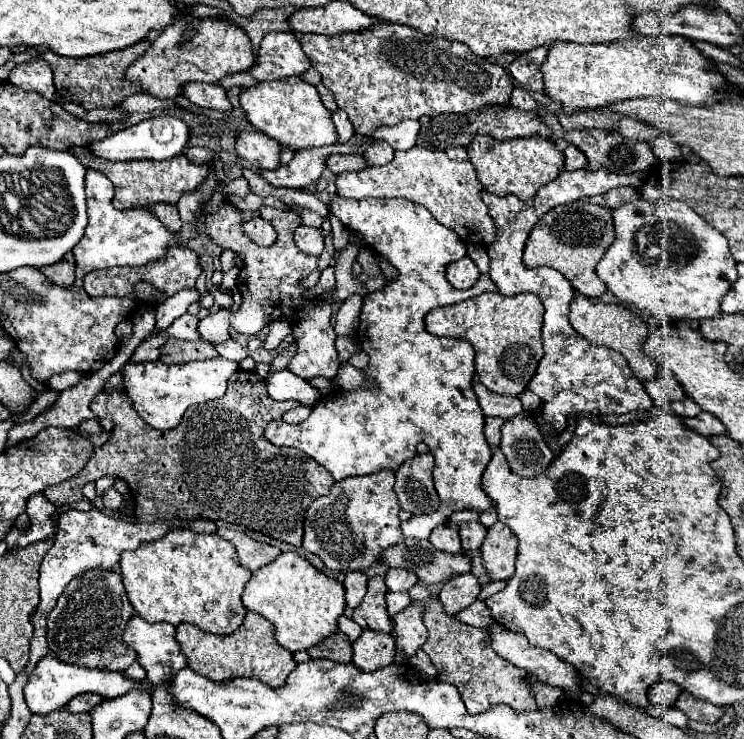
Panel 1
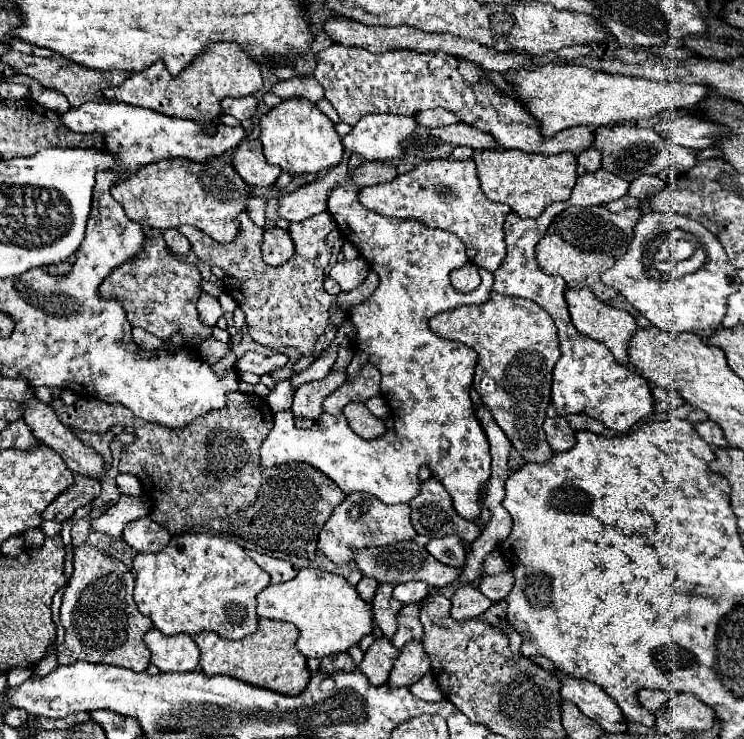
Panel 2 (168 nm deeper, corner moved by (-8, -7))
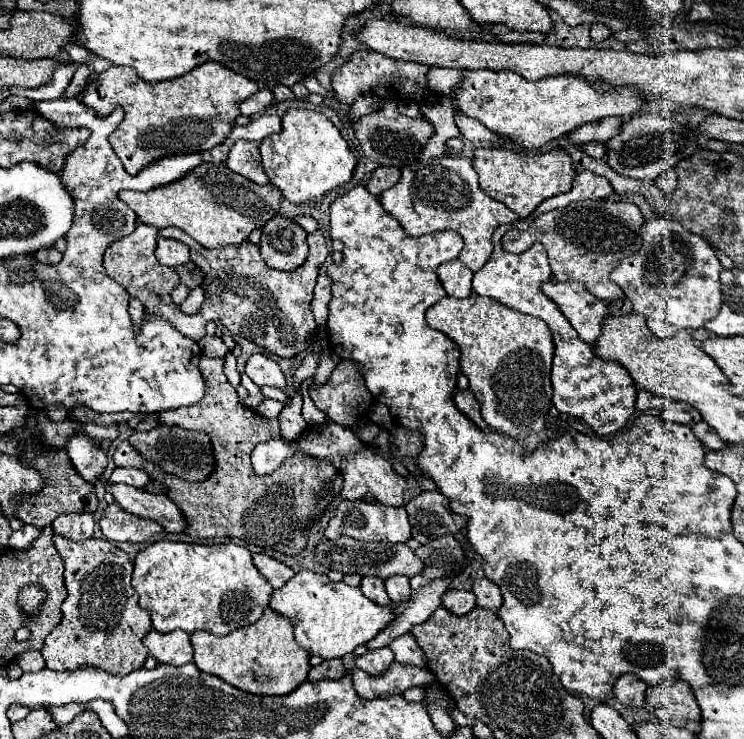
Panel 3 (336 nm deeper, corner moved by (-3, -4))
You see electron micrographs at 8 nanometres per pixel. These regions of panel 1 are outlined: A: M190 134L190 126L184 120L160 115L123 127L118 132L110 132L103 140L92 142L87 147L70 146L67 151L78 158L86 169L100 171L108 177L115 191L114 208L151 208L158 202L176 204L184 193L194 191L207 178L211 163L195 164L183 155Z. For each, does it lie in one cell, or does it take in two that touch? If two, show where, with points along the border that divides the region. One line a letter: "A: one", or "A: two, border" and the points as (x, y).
A: two, border (86, 147), (96, 155), (112, 160), (162, 160), (182, 155)

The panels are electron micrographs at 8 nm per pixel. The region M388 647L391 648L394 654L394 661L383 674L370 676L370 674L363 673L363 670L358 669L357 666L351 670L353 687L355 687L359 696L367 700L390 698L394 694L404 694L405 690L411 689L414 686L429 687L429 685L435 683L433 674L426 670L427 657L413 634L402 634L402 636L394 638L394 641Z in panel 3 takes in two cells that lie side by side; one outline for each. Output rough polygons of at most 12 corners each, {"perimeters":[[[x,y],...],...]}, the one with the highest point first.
{"perimeters":[[[413,634],[394,638],[388,647],[394,661],[427,666],[427,657]],[[397,661],[377,676],[355,666],[351,678],[367,700],[435,683],[426,667]]]}

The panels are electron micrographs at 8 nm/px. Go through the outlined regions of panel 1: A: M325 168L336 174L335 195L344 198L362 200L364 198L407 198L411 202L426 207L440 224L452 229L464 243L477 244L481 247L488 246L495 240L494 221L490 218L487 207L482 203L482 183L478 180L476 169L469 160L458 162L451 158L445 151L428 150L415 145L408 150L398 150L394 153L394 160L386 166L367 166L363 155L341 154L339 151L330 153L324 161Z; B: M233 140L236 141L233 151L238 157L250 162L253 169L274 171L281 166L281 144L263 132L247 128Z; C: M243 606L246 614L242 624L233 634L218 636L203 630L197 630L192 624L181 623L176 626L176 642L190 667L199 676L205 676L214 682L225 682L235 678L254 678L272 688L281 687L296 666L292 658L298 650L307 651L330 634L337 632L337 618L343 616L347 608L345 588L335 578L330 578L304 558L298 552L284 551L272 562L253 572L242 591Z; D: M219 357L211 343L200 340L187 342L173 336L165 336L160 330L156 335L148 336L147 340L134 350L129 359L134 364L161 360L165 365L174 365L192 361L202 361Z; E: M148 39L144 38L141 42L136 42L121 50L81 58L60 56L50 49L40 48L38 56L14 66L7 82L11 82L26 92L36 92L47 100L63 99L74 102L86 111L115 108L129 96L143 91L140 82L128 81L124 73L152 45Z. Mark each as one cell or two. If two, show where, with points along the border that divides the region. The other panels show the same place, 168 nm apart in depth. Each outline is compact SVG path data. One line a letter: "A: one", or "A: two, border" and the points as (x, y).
A: two, border (367, 166), (352, 171), (342, 171), (336, 175)
B: one
C: two, border (247, 611), (255, 611), (261, 615), (271, 625), (273, 638), (284, 648), (293, 652)
D: two, border (156, 335), (161, 334), (163, 336), (162, 343), (158, 347), (159, 358)
E: two, border (38, 55), (51, 69), (53, 84), (59, 98)

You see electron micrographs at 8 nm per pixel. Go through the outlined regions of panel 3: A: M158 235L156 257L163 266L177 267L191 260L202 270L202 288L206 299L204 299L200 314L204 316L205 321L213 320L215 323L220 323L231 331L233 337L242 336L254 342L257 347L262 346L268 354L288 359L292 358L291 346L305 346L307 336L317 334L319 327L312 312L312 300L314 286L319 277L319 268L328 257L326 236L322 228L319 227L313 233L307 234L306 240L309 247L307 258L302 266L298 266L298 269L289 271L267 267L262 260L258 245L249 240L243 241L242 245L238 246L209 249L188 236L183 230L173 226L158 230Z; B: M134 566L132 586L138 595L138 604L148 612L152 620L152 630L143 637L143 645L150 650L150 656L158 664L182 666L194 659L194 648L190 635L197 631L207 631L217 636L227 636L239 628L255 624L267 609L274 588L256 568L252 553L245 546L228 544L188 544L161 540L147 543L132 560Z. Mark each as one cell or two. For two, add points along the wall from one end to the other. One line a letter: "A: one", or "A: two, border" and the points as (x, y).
A: two, border (159, 236), (171, 237), (182, 241), (189, 249), (190, 259)
B: two, border (152, 629), (165, 632), (180, 628), (189, 635)

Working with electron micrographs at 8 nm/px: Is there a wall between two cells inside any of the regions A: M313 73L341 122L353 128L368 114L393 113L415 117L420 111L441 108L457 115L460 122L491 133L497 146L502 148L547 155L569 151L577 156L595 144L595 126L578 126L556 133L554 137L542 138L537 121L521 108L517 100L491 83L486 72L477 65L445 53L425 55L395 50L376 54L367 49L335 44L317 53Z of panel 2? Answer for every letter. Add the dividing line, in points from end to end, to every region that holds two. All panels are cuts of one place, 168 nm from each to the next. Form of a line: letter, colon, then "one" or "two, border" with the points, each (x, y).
A: one

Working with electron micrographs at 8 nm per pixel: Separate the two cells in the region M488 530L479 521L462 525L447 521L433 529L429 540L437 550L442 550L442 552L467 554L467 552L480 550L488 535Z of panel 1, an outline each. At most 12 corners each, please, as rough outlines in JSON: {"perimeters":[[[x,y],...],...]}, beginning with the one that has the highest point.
{"perimeters":[[[447,521],[429,540],[437,550],[463,553],[459,525]],[[479,521],[459,525],[463,553],[480,550],[488,530]]]}

